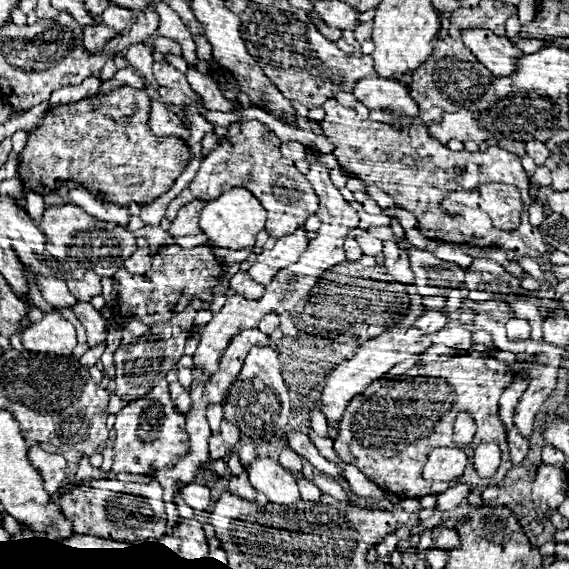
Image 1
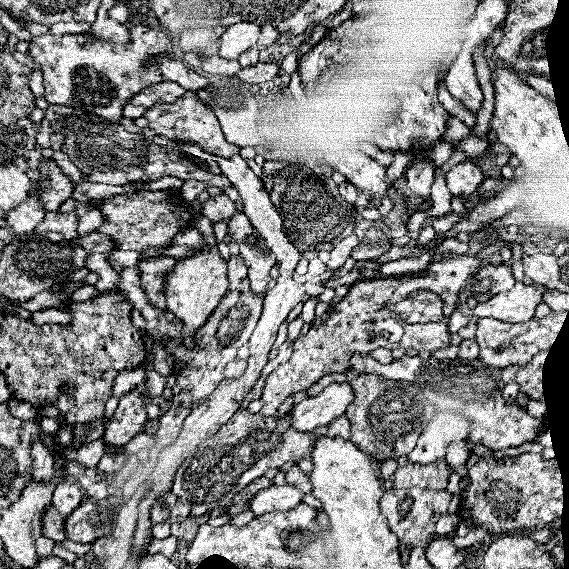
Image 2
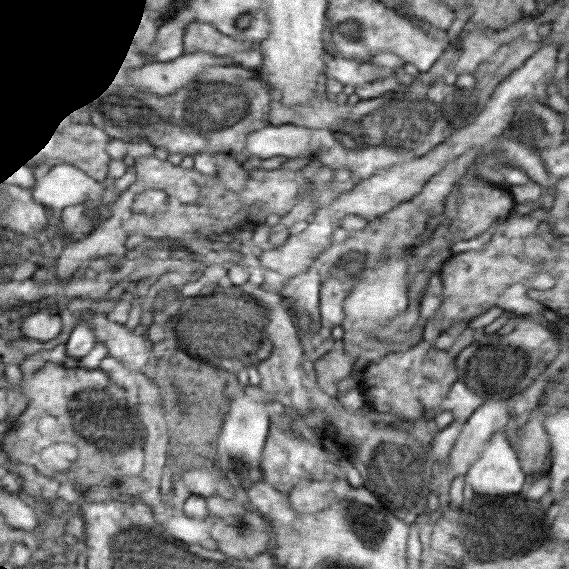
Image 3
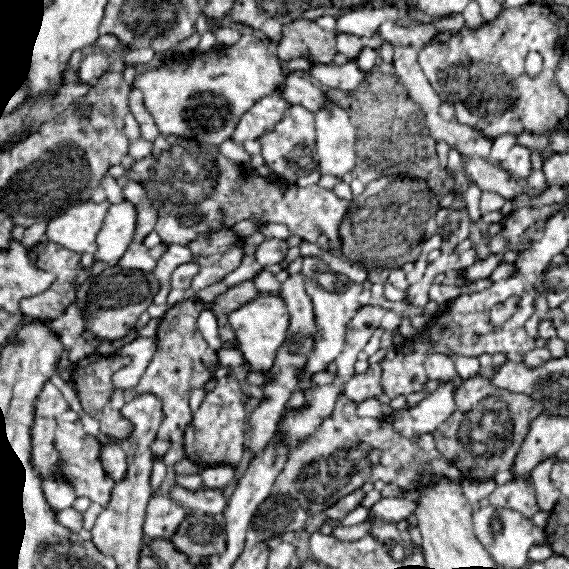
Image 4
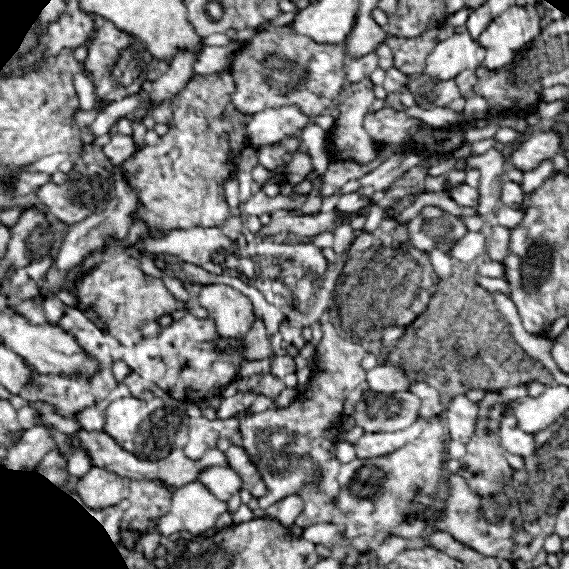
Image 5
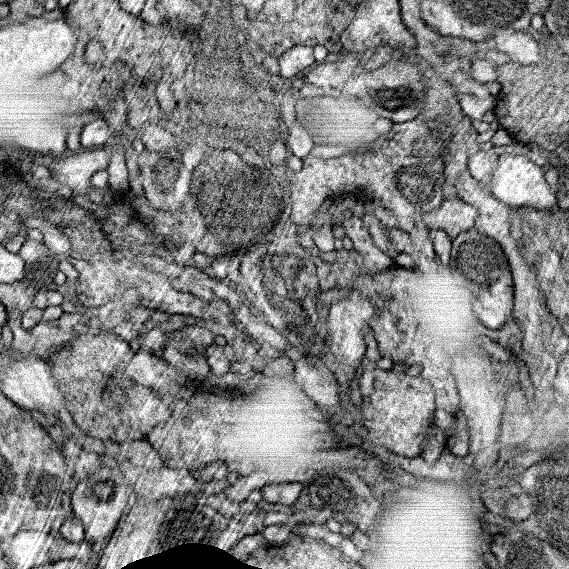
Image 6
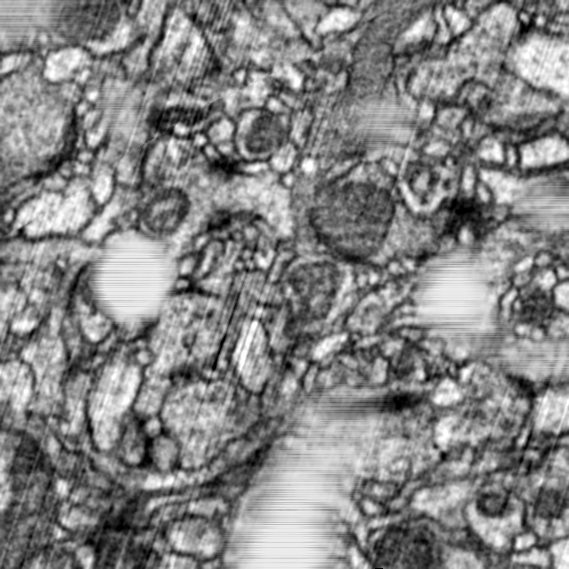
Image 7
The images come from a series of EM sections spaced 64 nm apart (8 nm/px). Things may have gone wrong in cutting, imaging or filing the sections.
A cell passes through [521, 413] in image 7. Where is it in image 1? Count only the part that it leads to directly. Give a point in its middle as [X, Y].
[451, 78]

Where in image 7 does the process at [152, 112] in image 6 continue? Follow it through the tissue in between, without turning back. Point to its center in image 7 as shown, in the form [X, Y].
[450, 118]

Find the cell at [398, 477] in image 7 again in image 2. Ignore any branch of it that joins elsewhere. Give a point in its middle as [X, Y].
[212, 473]

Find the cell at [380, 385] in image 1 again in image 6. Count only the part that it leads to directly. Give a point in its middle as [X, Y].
[136, 58]

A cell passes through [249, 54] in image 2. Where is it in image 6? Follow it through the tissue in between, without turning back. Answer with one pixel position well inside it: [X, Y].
[279, 6]

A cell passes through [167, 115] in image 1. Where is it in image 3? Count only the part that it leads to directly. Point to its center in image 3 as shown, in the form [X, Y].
[476, 242]

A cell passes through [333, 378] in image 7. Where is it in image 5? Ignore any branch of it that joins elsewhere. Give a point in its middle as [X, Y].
[232, 227]

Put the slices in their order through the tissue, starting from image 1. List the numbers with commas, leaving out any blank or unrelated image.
1, 2, 3, 4, 5, 6, 7

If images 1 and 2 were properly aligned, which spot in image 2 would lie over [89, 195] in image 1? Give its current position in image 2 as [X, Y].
[48, 307]

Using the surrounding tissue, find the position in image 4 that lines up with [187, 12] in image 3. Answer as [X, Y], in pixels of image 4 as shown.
[543, 519]

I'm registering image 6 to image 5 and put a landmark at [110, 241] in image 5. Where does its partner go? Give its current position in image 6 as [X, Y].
[368, 454]

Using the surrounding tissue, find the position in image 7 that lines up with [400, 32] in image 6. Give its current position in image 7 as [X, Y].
[163, 48]

